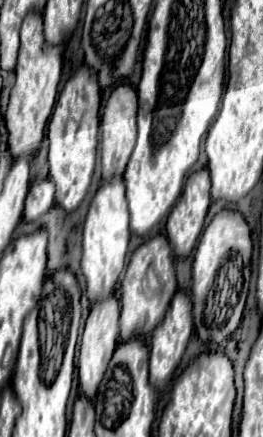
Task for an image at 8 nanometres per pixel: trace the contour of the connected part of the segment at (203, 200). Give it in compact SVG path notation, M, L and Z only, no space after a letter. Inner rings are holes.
M201 169L189 175L183 195L171 209L167 219L167 235L175 257L187 257L205 225L205 215L211 205L209 171Z

